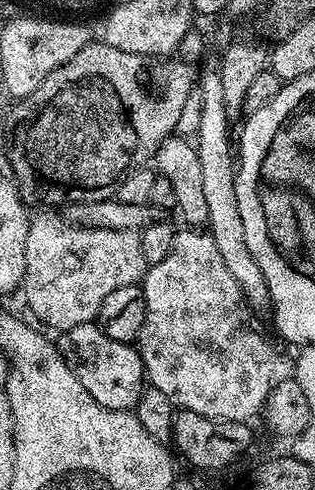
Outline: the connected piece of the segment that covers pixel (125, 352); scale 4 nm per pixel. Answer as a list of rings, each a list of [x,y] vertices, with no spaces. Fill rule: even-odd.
[[[97,322],[71,326],[64,329],[60,336],[61,340],[56,341],[56,346],[62,358],[67,362],[71,374],[79,378],[83,390],[87,390],[87,394],[91,394],[99,406],[120,412],[136,409],[147,387],[147,377],[141,355],[133,344],[115,342],[115,338],[108,336]]]

